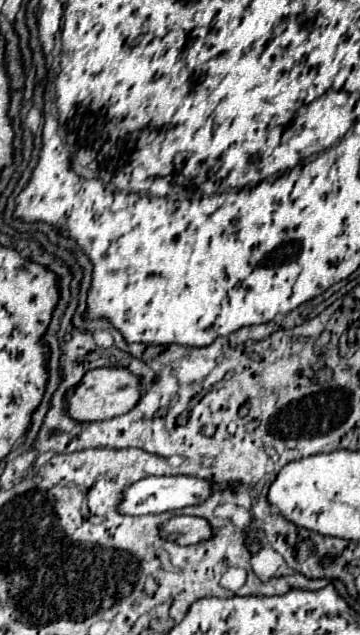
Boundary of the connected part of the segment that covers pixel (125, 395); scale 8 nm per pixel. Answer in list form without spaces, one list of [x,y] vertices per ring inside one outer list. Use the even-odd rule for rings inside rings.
[[[96,368],[88,370],[78,386],[66,396],[66,414],[78,422],[96,422],[120,416],[136,406],[140,398],[140,378],[126,368]]]

